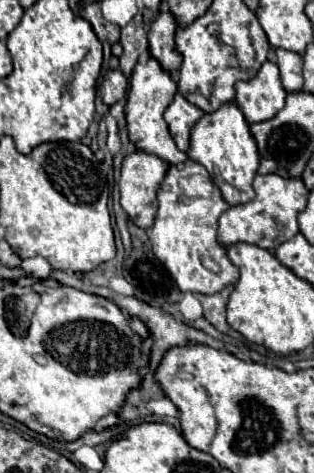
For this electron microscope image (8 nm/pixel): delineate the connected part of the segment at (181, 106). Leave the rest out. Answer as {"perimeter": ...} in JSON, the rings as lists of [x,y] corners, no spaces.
{"perimeter":[[[175,93],[173,103],[165,109],[165,121],[169,125],[169,131],[181,151],[189,147],[189,131],[199,121],[203,111],[195,105],[191,105],[181,93]]]}

